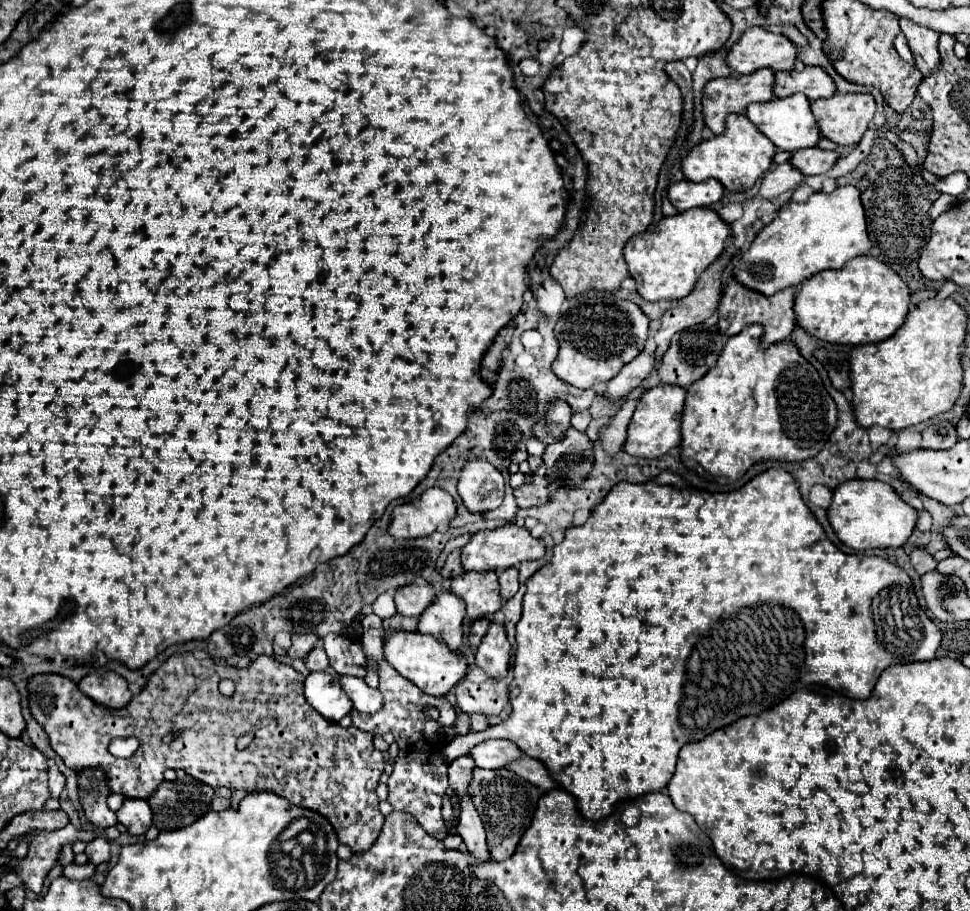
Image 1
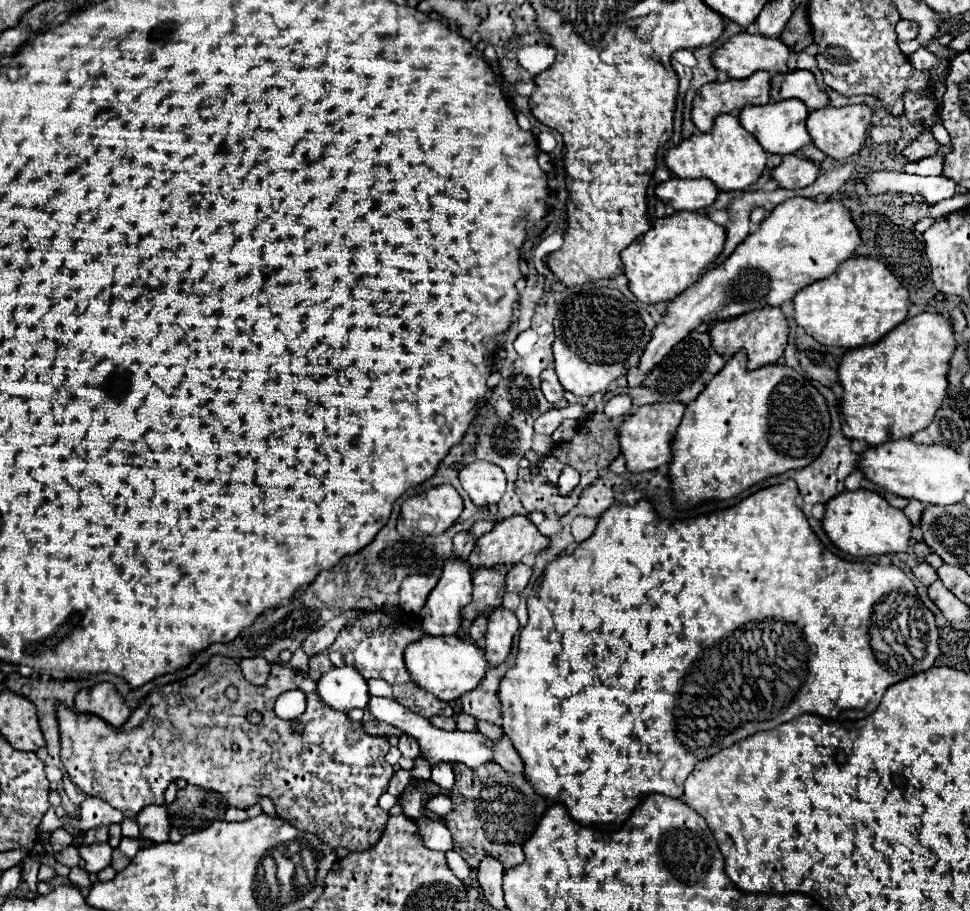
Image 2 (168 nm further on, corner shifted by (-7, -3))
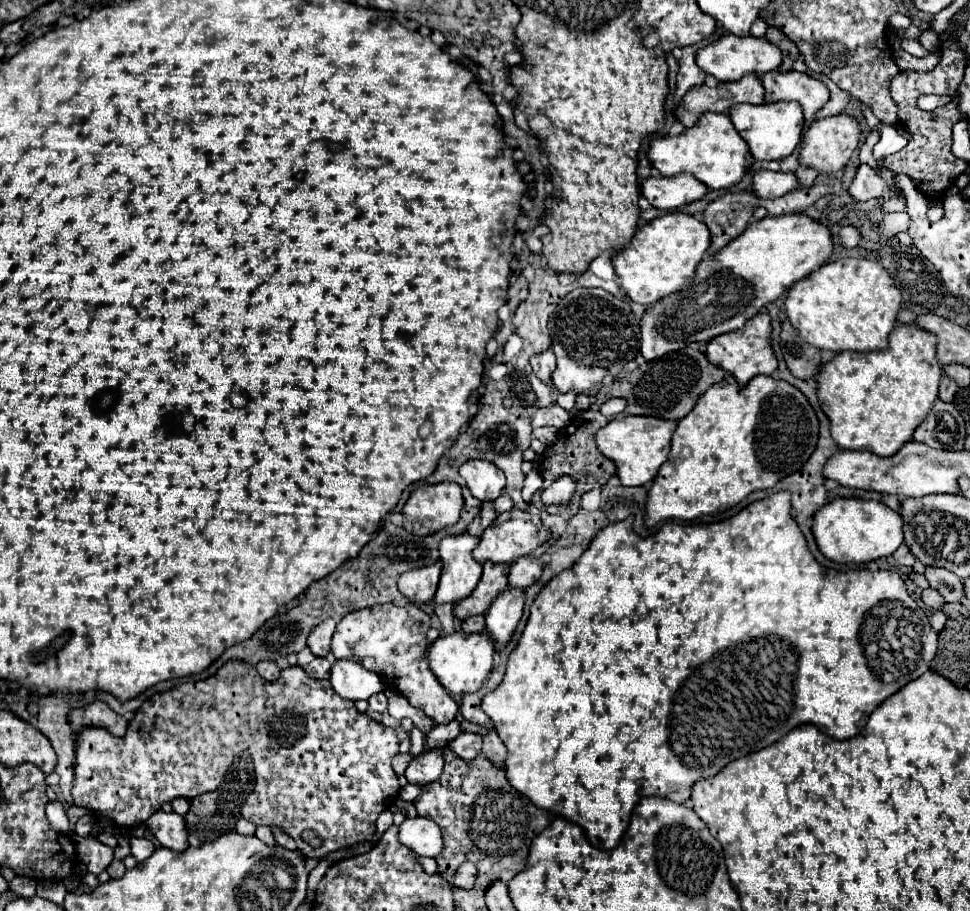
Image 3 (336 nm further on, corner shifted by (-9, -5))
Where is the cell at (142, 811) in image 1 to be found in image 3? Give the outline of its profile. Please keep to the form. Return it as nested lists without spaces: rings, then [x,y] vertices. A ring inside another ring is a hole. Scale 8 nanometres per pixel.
[[[160,810],[154,812],[154,816],[150,816],[146,826],[162,846],[176,852],[184,852],[188,848],[188,830],[184,816]]]

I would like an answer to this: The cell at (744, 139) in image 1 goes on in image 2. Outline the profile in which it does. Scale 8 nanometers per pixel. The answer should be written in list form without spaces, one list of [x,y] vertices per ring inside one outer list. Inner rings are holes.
[[[720,114],[716,118],[716,126],[708,134],[692,136],[672,148],[666,154],[666,164],[678,178],[708,178],[712,180],[722,192],[730,190],[746,190],[758,182],[762,172],[766,170],[768,152],[762,150],[760,142],[740,124],[738,116],[734,114]]]

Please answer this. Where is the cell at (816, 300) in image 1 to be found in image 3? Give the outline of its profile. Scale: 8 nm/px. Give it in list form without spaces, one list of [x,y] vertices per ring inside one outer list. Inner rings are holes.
[[[840,258],[816,268],[786,292],[784,308],[800,338],[832,352],[872,352],[888,344],[902,294],[890,274],[866,258]]]

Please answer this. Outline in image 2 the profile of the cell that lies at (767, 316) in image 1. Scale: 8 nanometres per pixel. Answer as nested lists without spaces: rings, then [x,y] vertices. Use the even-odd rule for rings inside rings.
[[[764,306],[760,310],[752,310],[748,314],[736,316],[736,318],[728,318],[722,322],[718,320],[716,324],[712,324],[710,334],[712,334],[712,344],[716,346],[718,354],[724,354],[724,358],[730,358],[744,346],[744,350],[748,354],[748,368],[754,370],[754,368],[760,368],[760,366],[780,360],[780,356],[784,354],[784,348],[788,344],[790,326],[780,308]]]

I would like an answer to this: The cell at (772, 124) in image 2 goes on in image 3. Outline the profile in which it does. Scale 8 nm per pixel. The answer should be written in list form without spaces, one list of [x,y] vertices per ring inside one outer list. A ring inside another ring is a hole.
[[[772,102],[772,104],[760,104],[760,106],[738,104],[730,108],[728,116],[756,160],[782,160],[790,156],[800,144],[802,128],[804,128],[804,116],[802,116],[800,104],[794,104],[794,102]]]

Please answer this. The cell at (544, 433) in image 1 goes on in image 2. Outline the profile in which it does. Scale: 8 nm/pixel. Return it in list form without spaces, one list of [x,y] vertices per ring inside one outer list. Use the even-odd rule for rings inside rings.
[[[548,368],[548,370],[542,372],[542,392],[544,392],[544,396],[546,396],[546,400],[550,404],[556,404],[556,402],[560,402],[564,398],[566,390],[558,382],[558,376],[556,376],[554,368]]]

